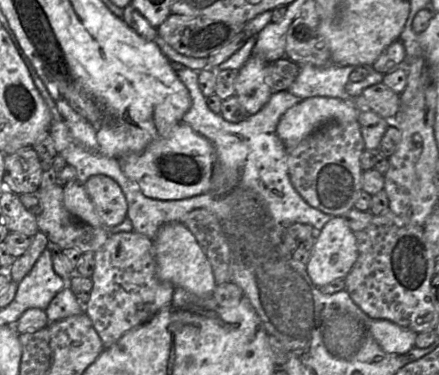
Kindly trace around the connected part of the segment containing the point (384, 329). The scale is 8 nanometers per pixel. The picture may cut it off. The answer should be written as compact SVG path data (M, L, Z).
M373 319L370 331L380 348L389 354L404 354L415 347L417 333L391 321Z

